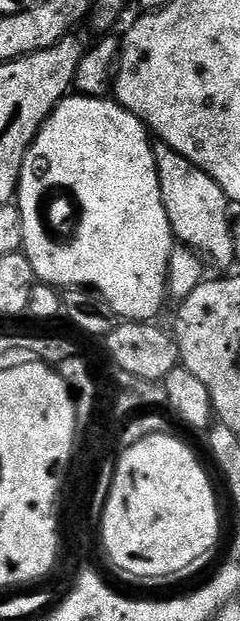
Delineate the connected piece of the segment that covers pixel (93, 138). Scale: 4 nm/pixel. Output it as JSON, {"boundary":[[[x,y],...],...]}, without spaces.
{"boundary":[[[78,93],[68,94],[66,99],[62,99],[55,110],[52,111],[46,122],[43,123],[42,130],[39,131],[35,138],[34,145],[30,149],[30,153],[27,155],[26,162],[23,163],[23,176],[19,179],[19,190],[17,192],[17,206],[21,213],[21,221],[25,225],[25,241],[23,242],[22,254],[26,255],[29,265],[33,265],[35,270],[35,278],[40,283],[50,283],[51,286],[60,289],[90,289],[103,296],[103,299],[109,305],[113,305],[113,309],[119,314],[120,320],[123,321],[151,321],[156,317],[155,314],[163,307],[163,302],[168,302],[169,296],[167,293],[167,274],[169,273],[171,252],[175,250],[177,246],[177,240],[175,234],[171,231],[169,225],[169,217],[165,213],[165,205],[163,204],[163,198],[161,197],[161,181],[159,180],[159,165],[160,162],[157,158],[156,148],[153,146],[152,136],[147,130],[147,126],[139,120],[133,113],[129,113],[129,109],[125,109],[114,98],[104,97],[98,99],[97,97],[89,97],[88,95],[81,95]]]}

